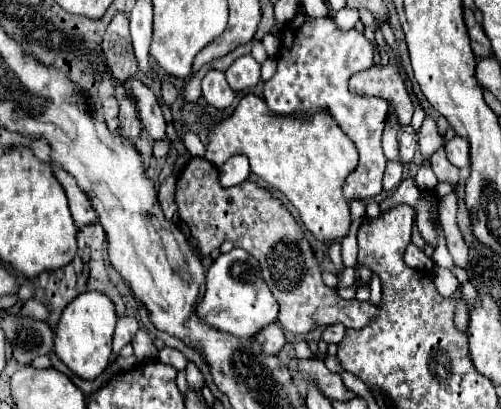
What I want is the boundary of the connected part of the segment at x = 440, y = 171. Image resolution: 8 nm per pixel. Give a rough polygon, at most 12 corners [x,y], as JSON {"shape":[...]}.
{"shape":[[445,150],[431,156],[431,166],[439,182],[459,184],[459,168],[445,158]]}

